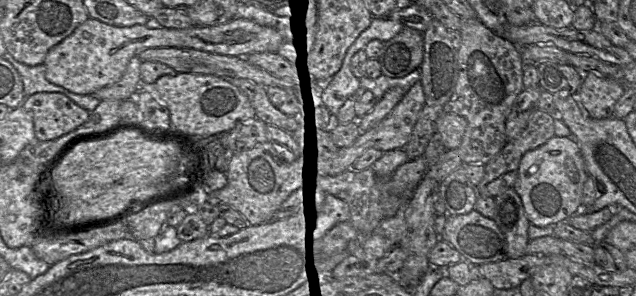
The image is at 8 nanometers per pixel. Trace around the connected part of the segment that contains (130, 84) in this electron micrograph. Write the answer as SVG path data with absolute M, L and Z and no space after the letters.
M134 56L132 57L121 78L106 87L95 91L93 95L99 101L102 100L118 100L123 101L133 98L136 93L136 84L140 80L140 64L141 60Z

